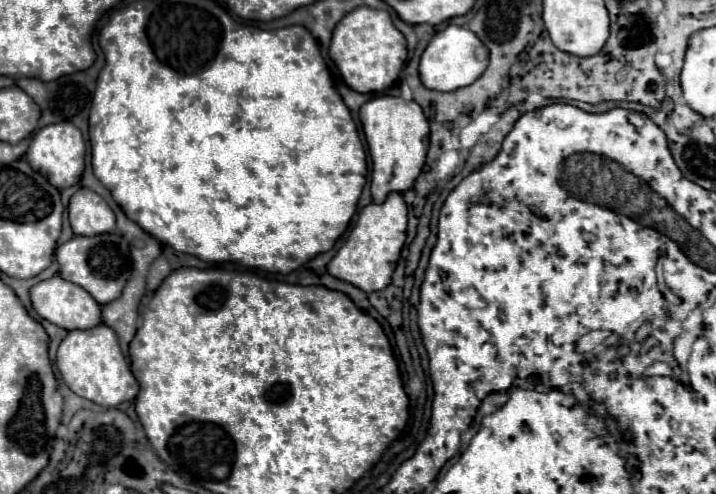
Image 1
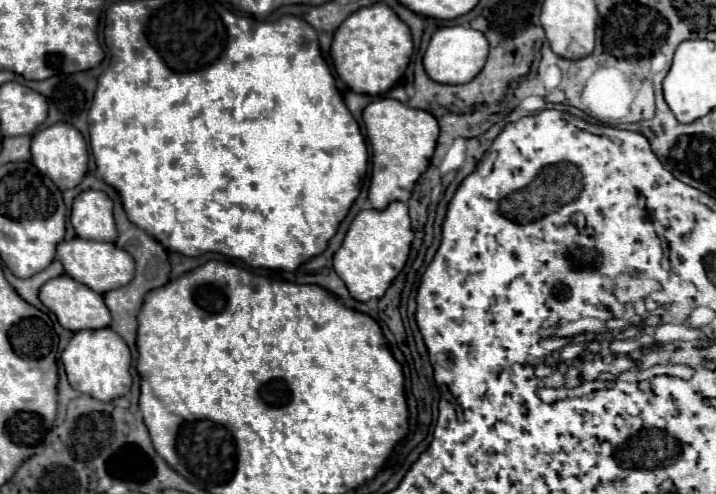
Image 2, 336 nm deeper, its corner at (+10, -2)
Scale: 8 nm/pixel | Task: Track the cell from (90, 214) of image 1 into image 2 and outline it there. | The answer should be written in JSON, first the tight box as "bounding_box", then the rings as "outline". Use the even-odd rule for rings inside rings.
{"bounding_box":[71,191,115,241],"outline":[[[81,191],[71,207],[71,225],[81,239],[115,241],[113,201],[103,191]]]}

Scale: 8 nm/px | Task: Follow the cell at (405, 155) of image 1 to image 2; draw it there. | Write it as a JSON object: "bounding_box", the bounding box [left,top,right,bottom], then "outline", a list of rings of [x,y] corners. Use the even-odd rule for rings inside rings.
{"bounding_box":[363,99,439,209],"outline":[[[377,99],[363,111],[367,137],[371,141],[371,187],[369,201],[373,209],[385,209],[393,201],[407,201],[419,175],[427,169],[439,135],[437,119],[421,109],[403,105],[397,99]]]}

